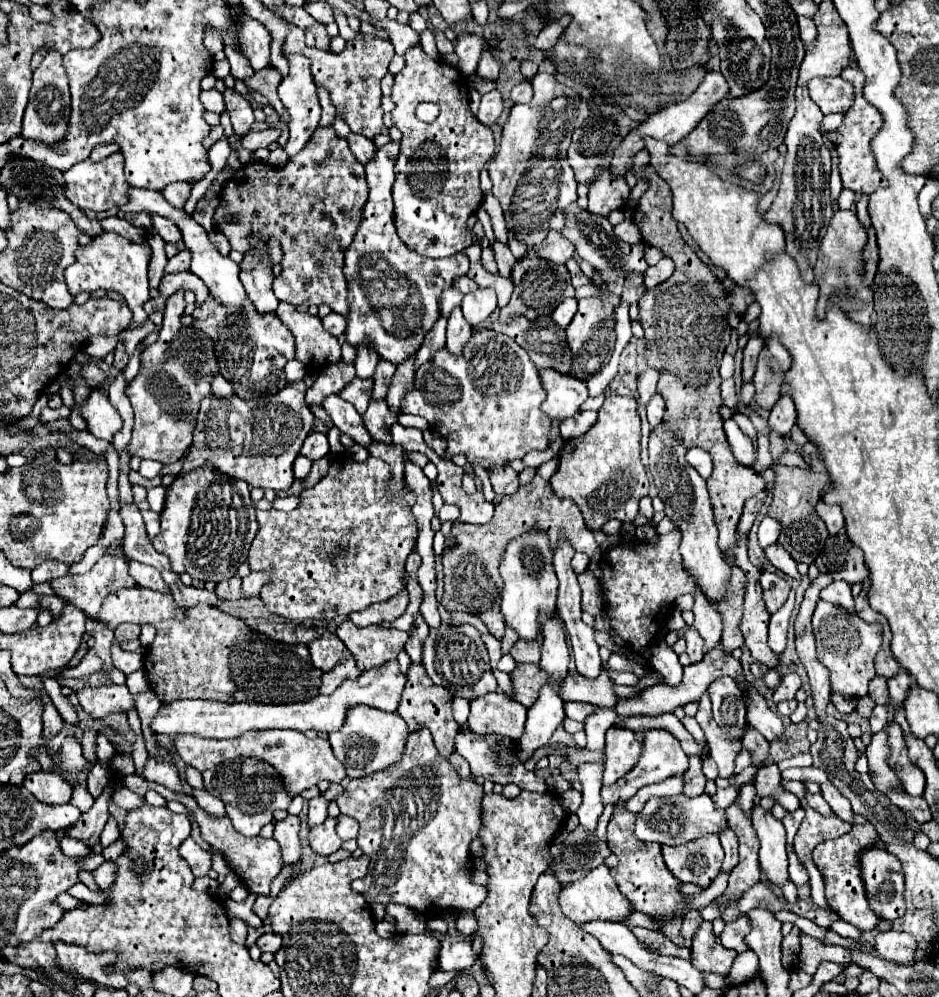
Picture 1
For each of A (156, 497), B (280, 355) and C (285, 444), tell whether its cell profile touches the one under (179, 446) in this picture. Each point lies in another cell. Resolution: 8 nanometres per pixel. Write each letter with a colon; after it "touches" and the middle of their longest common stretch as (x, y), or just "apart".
A: apart
B: touches (211, 344)
C: touches (195, 422)

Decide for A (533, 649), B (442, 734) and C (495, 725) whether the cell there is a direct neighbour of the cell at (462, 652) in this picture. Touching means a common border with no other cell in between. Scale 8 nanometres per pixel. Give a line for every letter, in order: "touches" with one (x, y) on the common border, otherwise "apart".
A: apart
B: touches (434, 682)
C: touches (483, 695)

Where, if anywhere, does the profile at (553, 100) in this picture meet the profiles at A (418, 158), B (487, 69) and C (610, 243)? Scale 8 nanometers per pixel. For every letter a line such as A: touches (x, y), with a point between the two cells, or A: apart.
A: touches (492, 158)
B: apart
C: touches (564, 214)

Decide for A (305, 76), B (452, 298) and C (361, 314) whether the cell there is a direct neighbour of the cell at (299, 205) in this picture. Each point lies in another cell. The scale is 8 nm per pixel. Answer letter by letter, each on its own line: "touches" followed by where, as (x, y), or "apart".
A: touches (306, 143)
B: apart
C: touches (353, 239)

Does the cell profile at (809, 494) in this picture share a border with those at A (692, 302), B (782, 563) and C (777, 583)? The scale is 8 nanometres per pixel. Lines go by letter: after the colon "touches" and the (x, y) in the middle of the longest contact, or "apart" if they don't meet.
A: touches (755, 470)
B: touches (788, 552)
C: apart

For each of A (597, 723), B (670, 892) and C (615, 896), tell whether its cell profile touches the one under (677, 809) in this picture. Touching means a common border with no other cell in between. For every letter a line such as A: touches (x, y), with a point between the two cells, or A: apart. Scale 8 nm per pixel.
A: apart
B: touches (641, 839)
C: apart

